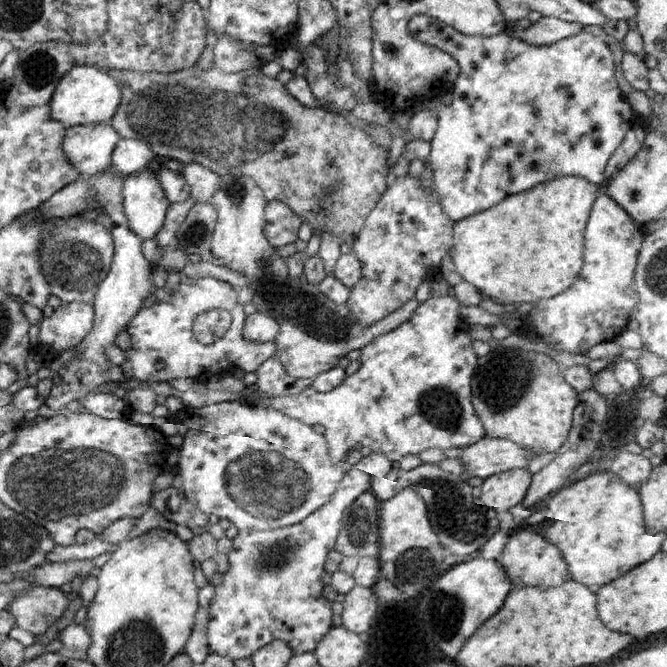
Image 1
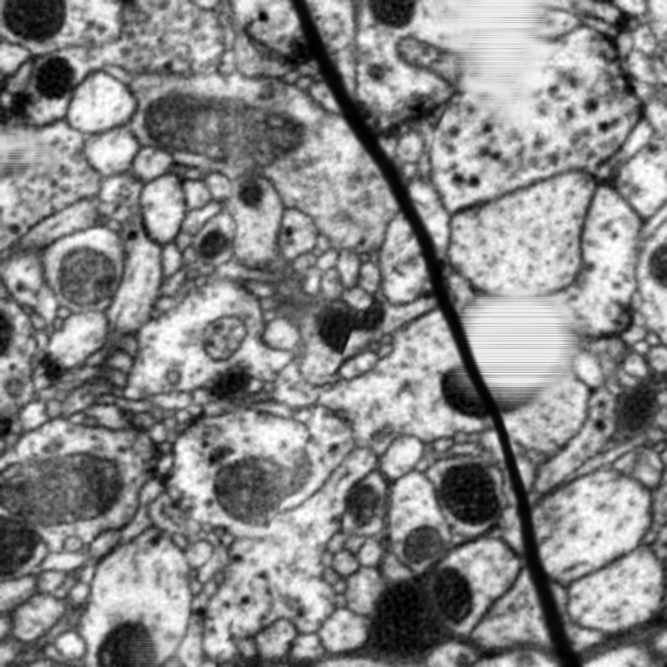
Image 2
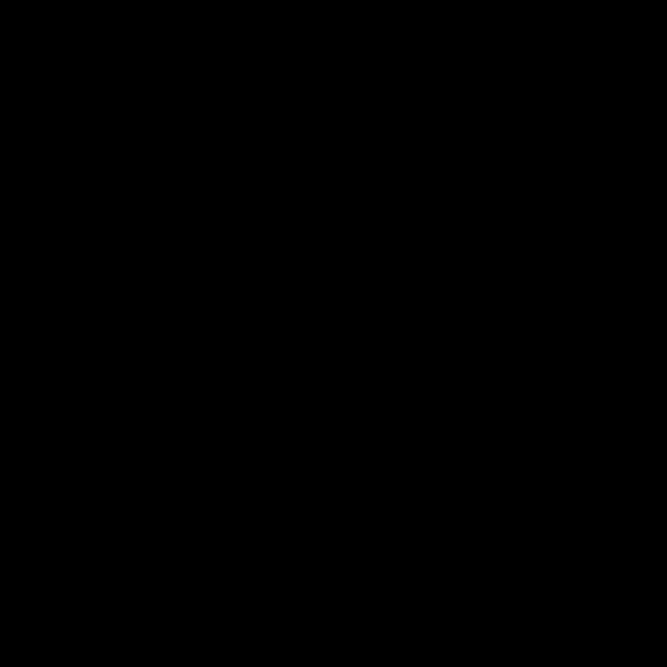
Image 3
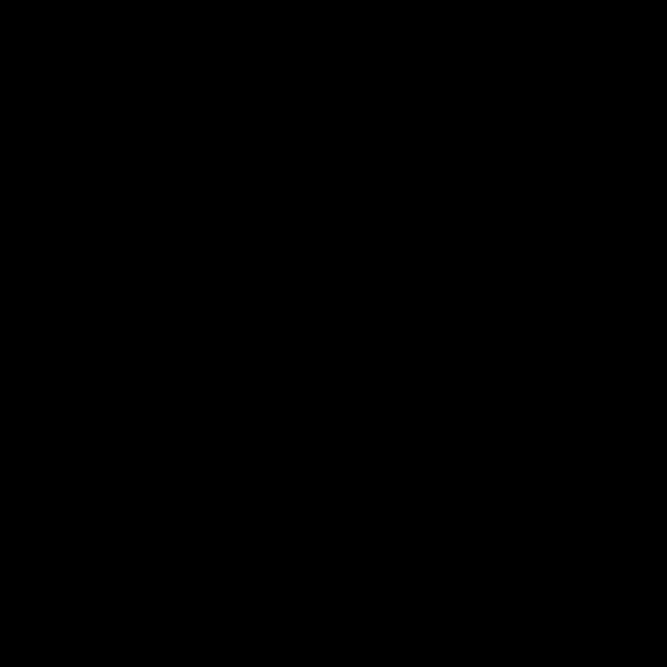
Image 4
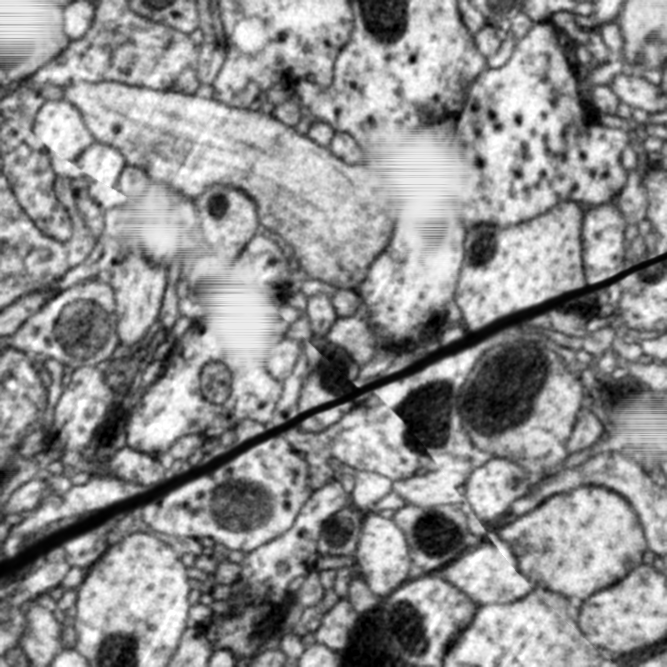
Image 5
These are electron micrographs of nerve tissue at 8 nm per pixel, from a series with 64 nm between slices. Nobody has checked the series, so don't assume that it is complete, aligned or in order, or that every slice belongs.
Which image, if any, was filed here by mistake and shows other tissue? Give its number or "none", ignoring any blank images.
none

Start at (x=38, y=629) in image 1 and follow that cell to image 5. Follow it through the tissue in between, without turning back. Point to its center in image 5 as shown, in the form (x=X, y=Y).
(x=43, y=639)

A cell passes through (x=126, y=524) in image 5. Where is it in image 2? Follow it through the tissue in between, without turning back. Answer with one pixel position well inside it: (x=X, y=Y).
(x=164, y=516)

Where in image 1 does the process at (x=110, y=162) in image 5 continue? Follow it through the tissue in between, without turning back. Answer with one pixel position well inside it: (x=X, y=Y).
(x=90, y=147)

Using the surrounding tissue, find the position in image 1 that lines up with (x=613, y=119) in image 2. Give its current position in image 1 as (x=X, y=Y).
(x=607, y=125)

